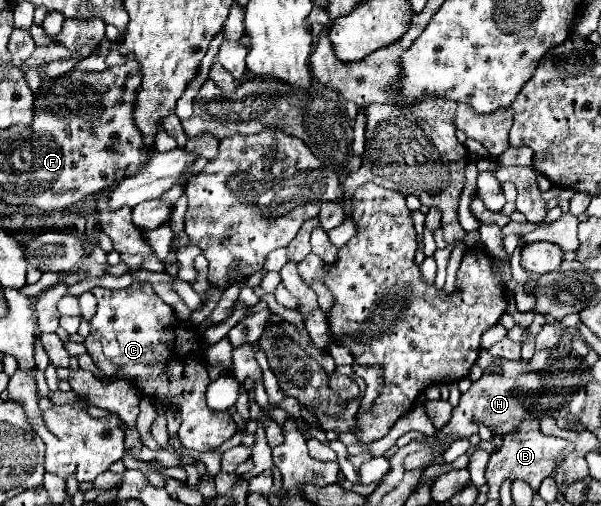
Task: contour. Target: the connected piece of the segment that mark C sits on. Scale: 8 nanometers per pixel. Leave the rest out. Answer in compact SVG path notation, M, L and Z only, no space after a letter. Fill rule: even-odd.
M133 282L123 290L107 290L97 286L91 292L97 298L97 314L91 318L91 334L83 344L93 362L107 376L121 370L125 378L133 380L141 394L157 396L161 406L167 406L167 410L177 410L181 414L179 440L185 448L207 452L229 440L235 434L231 414L209 410L205 404L209 376L207 368L199 366L205 362L199 332L193 330L189 322L175 318L173 308L153 292L151 284Z

